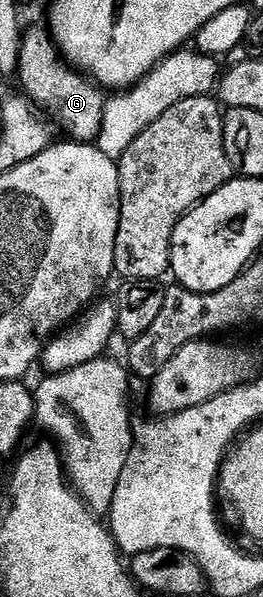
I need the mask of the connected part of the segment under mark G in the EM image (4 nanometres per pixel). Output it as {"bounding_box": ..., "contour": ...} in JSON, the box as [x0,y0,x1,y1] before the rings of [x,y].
{"bounding_box":[16,26,107,144],"contour":[[[45,26],[34,27],[31,31],[29,28],[23,34],[16,79],[17,82],[22,82],[21,90],[26,98],[62,126],[62,131],[66,134],[63,136],[67,140],[93,144],[100,137],[107,96],[93,79],[71,67],[62,58],[62,52],[54,44],[53,35]]]}

